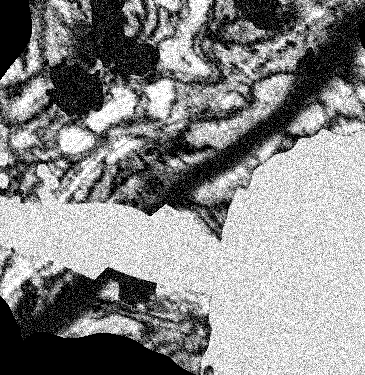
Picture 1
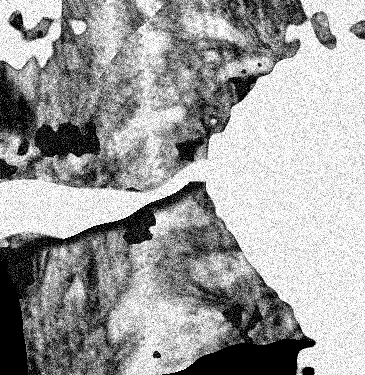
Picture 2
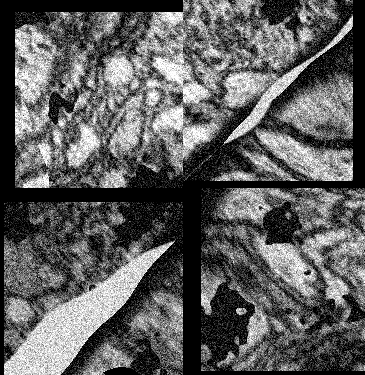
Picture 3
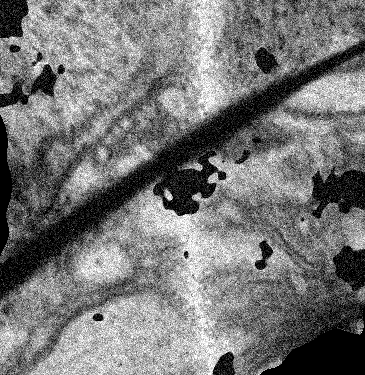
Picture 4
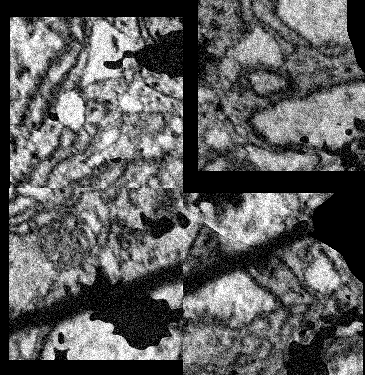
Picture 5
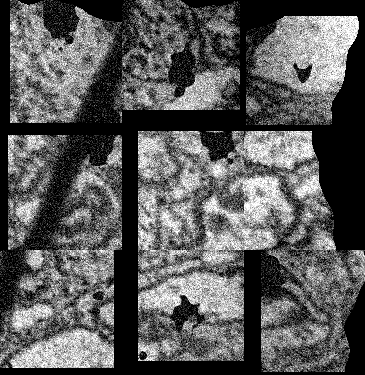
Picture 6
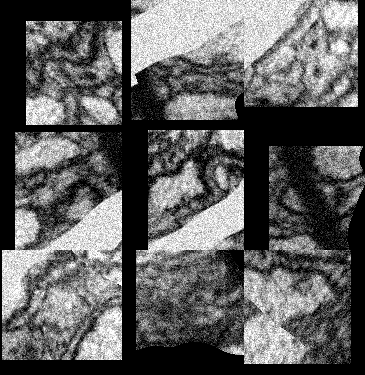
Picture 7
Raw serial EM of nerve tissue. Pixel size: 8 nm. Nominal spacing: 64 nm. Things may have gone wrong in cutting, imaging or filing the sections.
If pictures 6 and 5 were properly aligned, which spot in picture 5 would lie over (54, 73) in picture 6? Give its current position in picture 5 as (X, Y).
(14, 57)

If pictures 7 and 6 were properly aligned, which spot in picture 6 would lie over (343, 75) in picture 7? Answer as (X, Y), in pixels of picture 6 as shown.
(185, 255)

